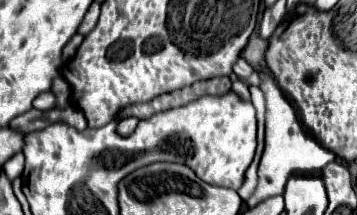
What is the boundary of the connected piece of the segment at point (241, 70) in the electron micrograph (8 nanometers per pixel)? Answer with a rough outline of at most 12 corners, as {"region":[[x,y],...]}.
{"region":[[244,58],[234,64],[234,72],[242,82],[248,82],[254,70]]}

